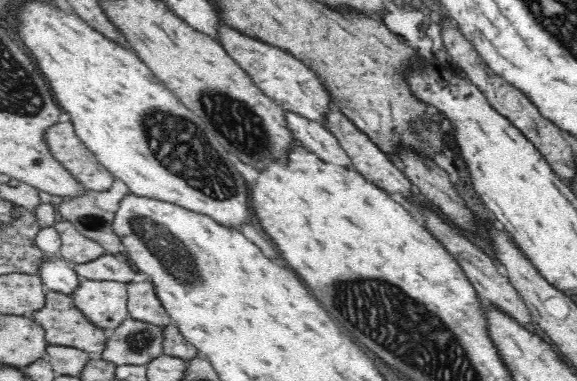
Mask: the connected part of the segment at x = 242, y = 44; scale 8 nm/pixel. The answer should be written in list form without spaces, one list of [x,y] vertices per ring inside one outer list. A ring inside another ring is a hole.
[[[222,21],[215,35],[217,35],[217,42],[242,69],[245,69],[245,72],[268,98],[280,104],[284,110],[296,112],[309,120],[325,125],[323,116],[325,116],[327,104],[331,103],[330,97],[319,77],[307,64],[286,50],[229,27]]]

